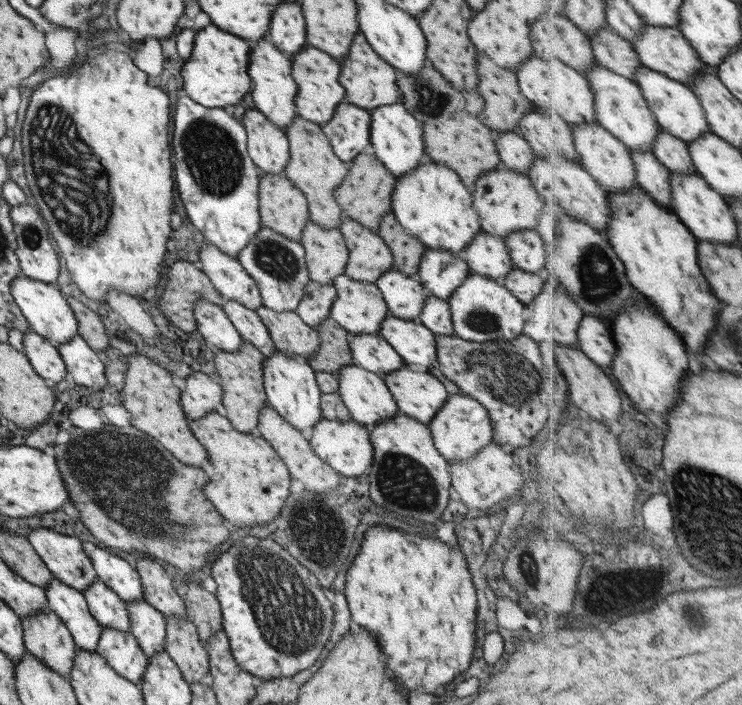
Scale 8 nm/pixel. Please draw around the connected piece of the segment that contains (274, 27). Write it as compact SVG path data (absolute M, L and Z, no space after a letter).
M298 3L282 4L271 16L269 40L279 52L295 56L305 46L305 24Z

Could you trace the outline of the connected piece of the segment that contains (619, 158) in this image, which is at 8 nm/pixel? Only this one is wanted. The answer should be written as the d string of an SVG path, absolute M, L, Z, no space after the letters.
M598 122L574 125L573 130L575 146L581 155L581 163L606 191L625 194L625 192L640 186L637 181L637 169L632 157L632 149L618 140L615 134Z

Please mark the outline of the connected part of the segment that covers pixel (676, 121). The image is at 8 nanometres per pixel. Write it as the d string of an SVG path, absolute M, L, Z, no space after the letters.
M645 65L637 68L636 82L642 87L643 94L650 109L654 111L658 124L676 138L689 144L701 139L703 134L712 132L702 102L691 87L657 70L651 70Z

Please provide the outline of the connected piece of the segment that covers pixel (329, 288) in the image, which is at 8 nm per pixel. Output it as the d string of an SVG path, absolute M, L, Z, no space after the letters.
M309 280L303 288L303 296L294 312L307 326L315 329L323 318L328 318L333 300L335 300L335 287L332 284L319 284Z

